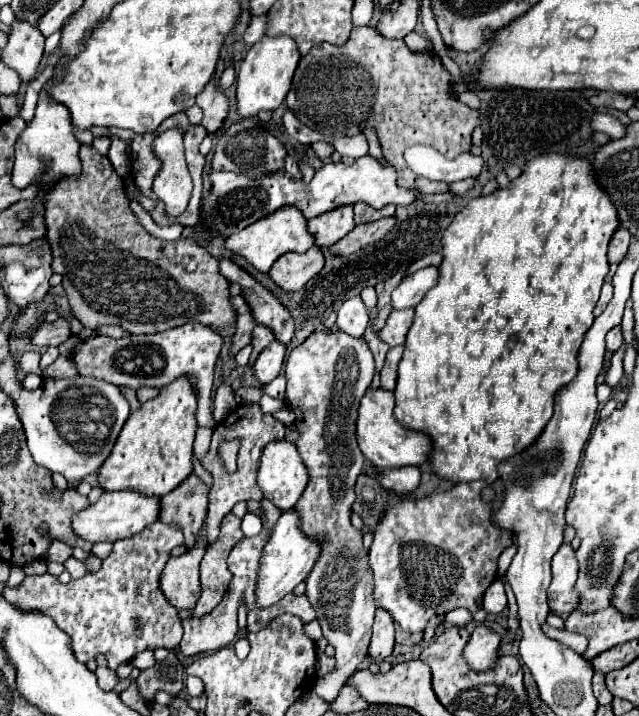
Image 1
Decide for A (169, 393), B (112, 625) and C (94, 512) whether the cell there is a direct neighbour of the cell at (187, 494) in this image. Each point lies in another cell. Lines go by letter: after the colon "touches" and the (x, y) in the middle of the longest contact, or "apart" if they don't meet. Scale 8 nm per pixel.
A: touches (177, 485)
B: touches (174, 526)
C: touches (160, 508)

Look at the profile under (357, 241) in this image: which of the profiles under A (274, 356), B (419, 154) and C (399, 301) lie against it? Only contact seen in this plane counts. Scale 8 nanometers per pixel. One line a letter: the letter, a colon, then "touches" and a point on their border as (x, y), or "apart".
A: apart
B: apart
C: apart

